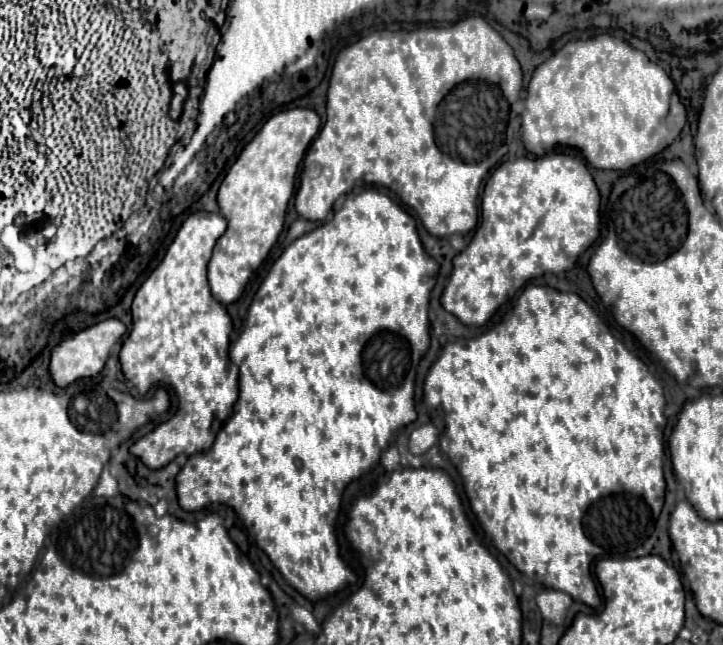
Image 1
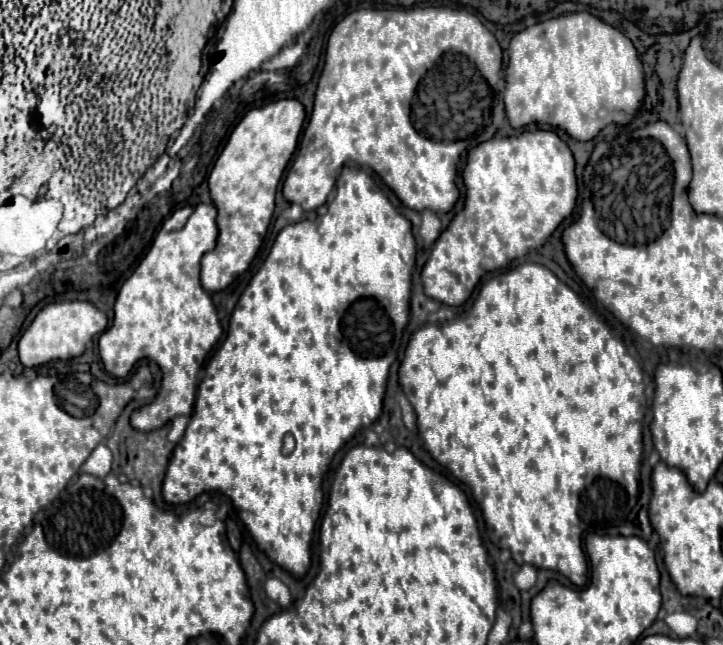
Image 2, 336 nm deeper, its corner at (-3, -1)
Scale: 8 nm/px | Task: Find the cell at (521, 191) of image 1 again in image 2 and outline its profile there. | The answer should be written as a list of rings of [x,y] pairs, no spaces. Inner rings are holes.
[[[524,130],[518,136],[492,138],[478,144],[468,152],[462,180],[466,186],[464,208],[440,234],[420,274],[426,296],[448,306],[462,306],[484,274],[510,264],[532,248],[540,248],[558,224],[572,214],[578,196],[572,152],[552,130]]]

